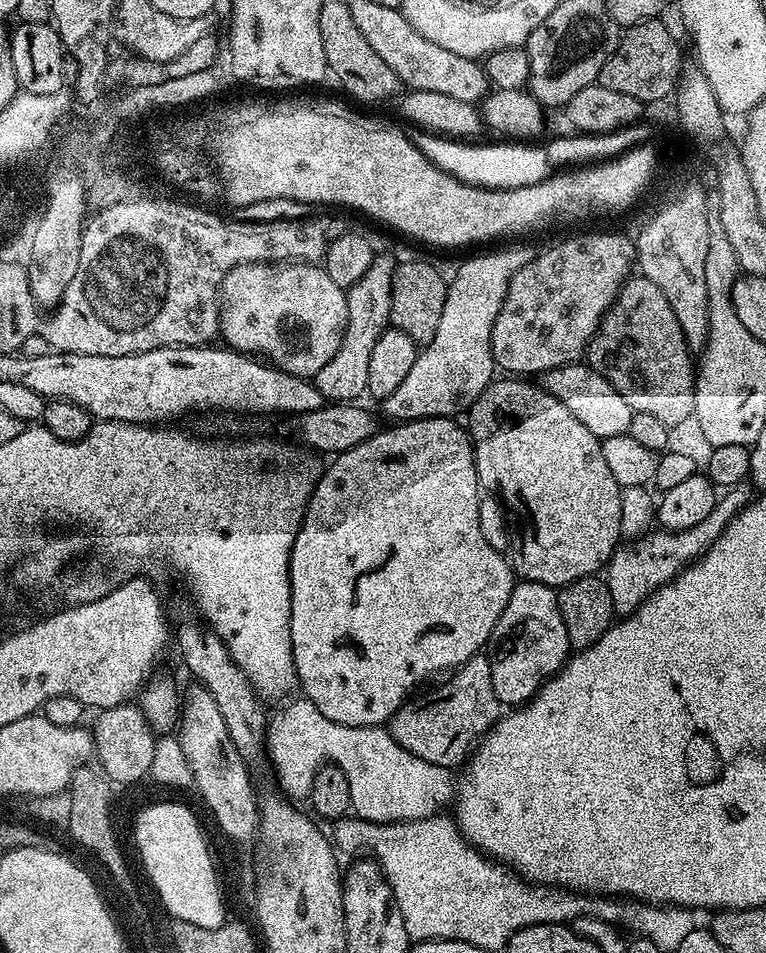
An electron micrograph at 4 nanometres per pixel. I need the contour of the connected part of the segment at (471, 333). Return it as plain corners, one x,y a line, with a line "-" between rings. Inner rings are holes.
500,248
497,252
484,252
481,256
472,256
460,269
456,272
456,277
451,277
448,280
448,293
446,294
446,306
442,306
442,318
438,322
438,330
434,330
434,338
430,338
428,344
423,345
422,350
417,351
416,361
414,366
410,366
410,371
406,373
406,378
402,382
402,386
398,386
398,390
394,390
394,394
390,394
382,401
382,408
389,416
389,421
392,422
407,422
410,420
425,420
426,418
434,418
435,416
447,416
449,418
456,418
467,413
474,401
487,390
488,385
493,383
494,375
497,371
496,359
492,356
492,331
494,330
494,322
498,318
498,314
502,310
502,302
508,293
508,284
514,278
514,274
518,274
518,270
522,270
522,266
526,266
534,255
533,249
528,248

